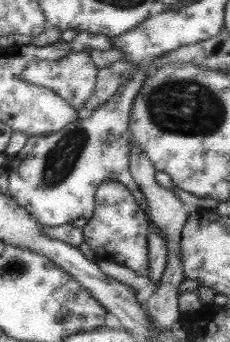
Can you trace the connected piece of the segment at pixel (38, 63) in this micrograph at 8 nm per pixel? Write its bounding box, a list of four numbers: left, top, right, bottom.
[20,52,98,110]

